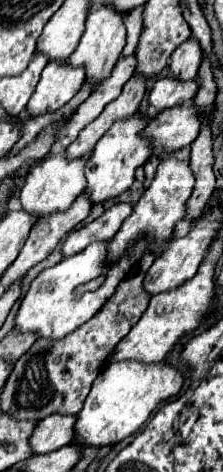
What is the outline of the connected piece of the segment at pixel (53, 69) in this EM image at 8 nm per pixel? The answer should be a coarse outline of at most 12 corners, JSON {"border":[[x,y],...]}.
{"border":[[49,62],[25,108],[41,116],[83,86],[83,68]]}

